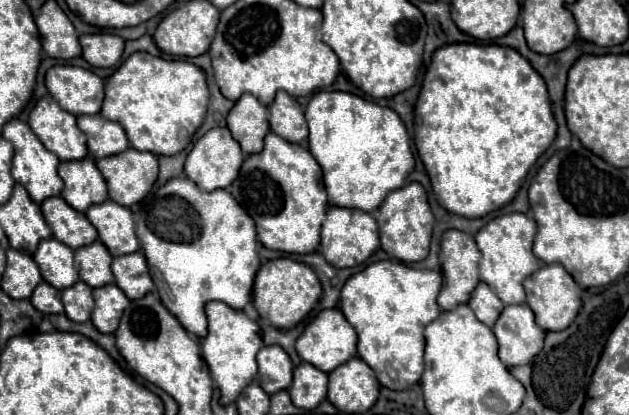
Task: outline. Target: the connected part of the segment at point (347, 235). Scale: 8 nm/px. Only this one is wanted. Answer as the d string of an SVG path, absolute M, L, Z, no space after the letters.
M329 207L323 227L321 227L321 245L319 253L333 265L333 267L353 267L363 263L375 249L379 247L379 229L375 219L359 209L345 209L345 207Z

